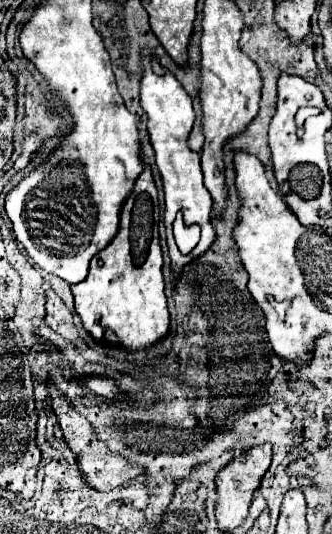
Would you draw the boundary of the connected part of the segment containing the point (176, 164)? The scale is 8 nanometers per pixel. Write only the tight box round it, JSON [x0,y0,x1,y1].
[139,49,215,275]

